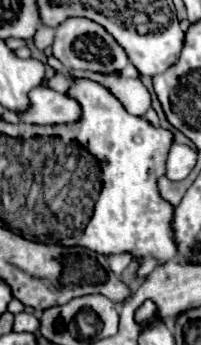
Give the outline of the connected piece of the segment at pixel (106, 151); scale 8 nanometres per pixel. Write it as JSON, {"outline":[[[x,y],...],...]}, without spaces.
{"outline":[[[74,77],[74,83],[66,93],[80,103],[82,117],[62,127],[54,125],[56,129],[38,127],[38,135],[76,139],[96,159],[106,161],[106,165],[102,165],[104,187],[96,201],[94,215],[86,225],[86,233],[80,239],[66,237],[64,247],[81,245],[88,251],[106,257],[130,253],[138,261],[142,261],[144,257],[152,257],[158,263],[166,263],[178,253],[172,231],[174,205],[160,197],[158,179],[166,173],[166,157],[174,135],[168,129],[154,127],[144,117],[130,115],[104,85],[86,77]]]}

